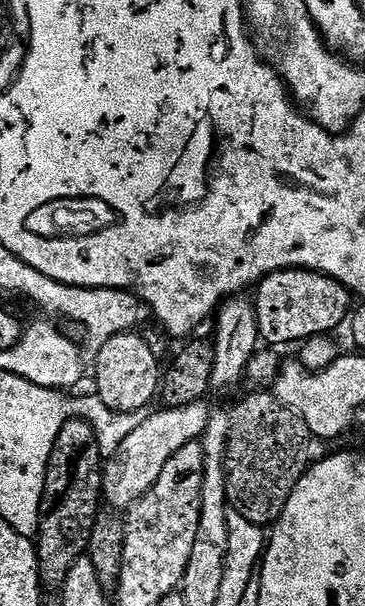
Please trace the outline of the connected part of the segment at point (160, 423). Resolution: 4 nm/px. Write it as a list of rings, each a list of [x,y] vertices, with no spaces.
[[[207,399],[193,401],[177,408],[158,408],[155,414],[147,413],[146,419],[139,421],[134,431],[124,437],[115,454],[107,457],[102,471],[102,496],[107,506],[114,512],[126,512],[135,502],[139,502],[160,476],[164,464],[180,448],[189,442],[201,439],[210,423],[212,407]]]

